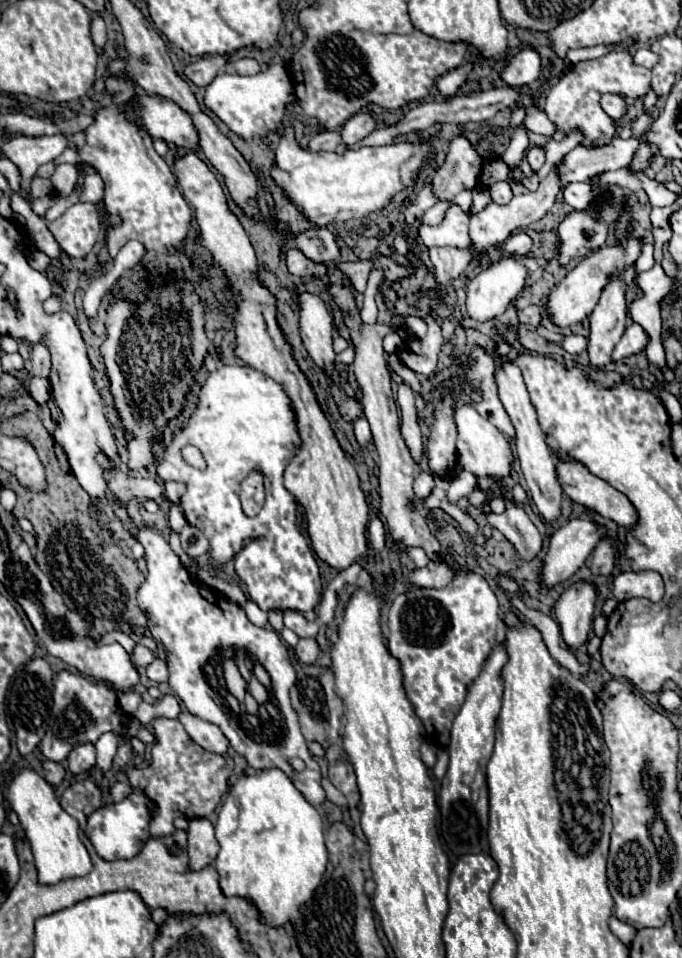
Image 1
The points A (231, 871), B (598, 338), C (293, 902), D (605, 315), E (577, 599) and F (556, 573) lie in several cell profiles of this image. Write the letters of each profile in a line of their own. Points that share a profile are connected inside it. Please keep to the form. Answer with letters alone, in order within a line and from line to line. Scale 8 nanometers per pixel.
A C
B D
E
F

